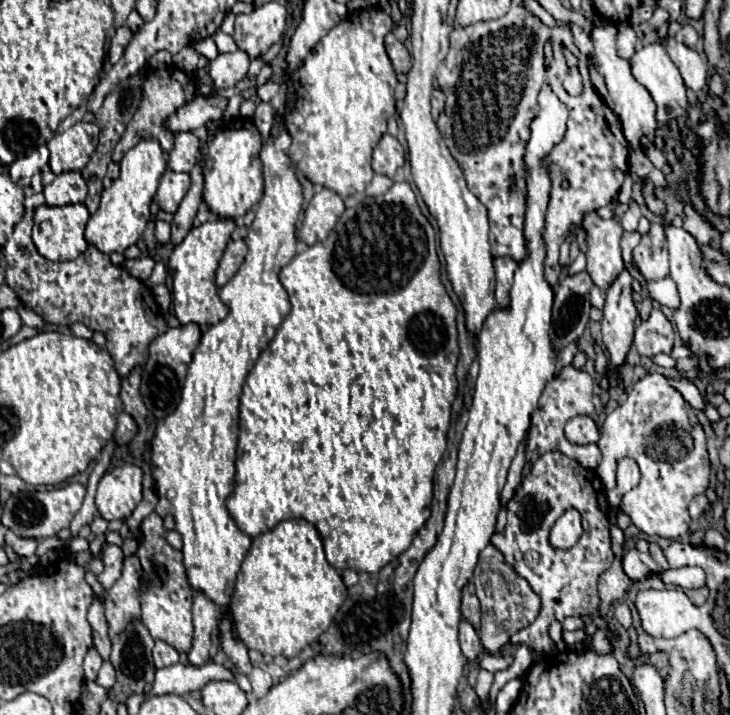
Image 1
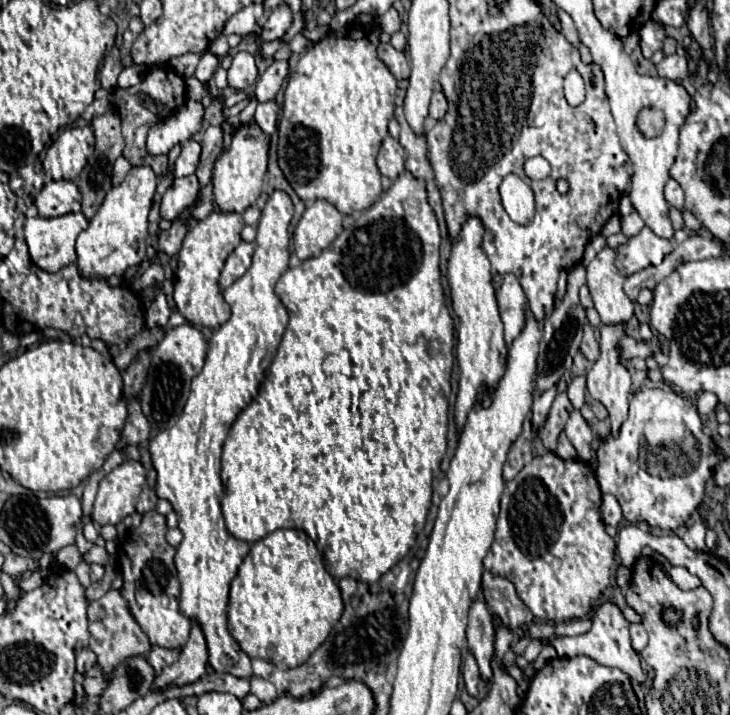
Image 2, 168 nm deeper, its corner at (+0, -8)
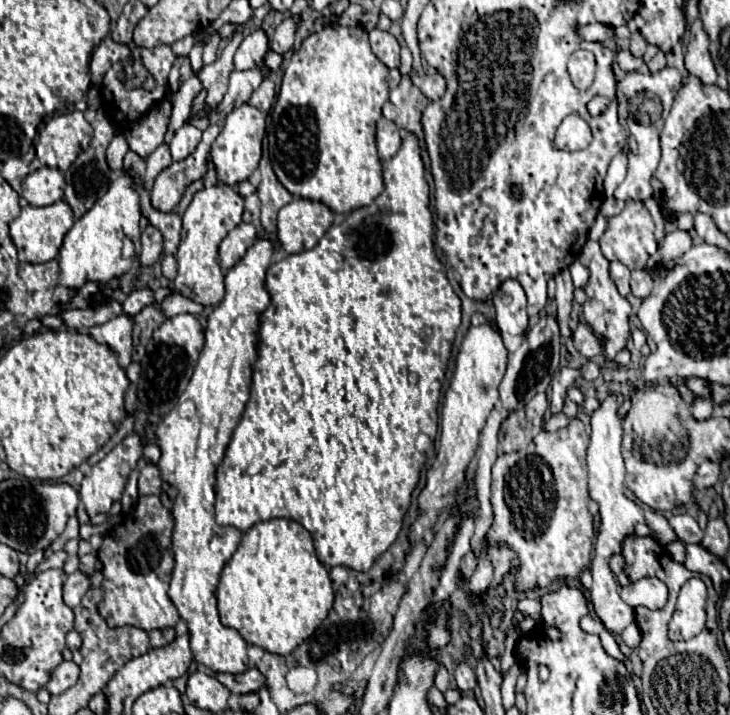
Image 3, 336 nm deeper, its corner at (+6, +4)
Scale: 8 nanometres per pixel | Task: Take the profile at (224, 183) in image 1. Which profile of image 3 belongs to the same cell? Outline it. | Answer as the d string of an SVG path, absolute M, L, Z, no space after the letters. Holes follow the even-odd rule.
M243 104L241 108L235 108L231 114L227 114L225 126L211 148L211 160L215 164L217 178L223 184L233 188L253 174L253 170L259 166L259 160L261 160L263 136L265 136L265 118L257 108Z

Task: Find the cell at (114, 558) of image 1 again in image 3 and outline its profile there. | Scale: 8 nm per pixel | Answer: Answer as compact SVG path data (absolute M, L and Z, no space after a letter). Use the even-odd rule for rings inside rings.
M77 570L77 572L69 574L69 578L67 578L65 586L63 586L63 600L65 600L65 604L75 608L81 602L83 594L89 590L89 586L91 586L91 578L85 572Z

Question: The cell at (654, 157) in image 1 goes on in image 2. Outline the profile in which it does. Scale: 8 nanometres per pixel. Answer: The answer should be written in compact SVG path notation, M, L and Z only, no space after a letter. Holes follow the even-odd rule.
M669 180L665 186L665 198L671 206L675 206L677 210L683 210L683 190L675 180Z

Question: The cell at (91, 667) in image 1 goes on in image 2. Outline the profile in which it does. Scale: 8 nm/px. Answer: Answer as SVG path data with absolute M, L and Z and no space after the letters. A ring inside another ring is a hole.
M83 648L77 652L77 672L85 672L91 666L95 666L95 654L89 648Z

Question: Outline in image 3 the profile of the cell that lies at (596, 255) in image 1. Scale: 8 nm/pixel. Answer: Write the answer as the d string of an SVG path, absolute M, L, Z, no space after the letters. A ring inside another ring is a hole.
M587 240L585 248L579 254L579 262L589 270L589 282L585 286L587 302L583 304L583 316L585 322L603 338L605 344L605 354L609 360L615 358L615 354L625 348L627 338L629 338L629 314L631 314L631 304L627 302L625 296L617 292L617 286L613 284L609 276L609 260L601 254L599 242Z

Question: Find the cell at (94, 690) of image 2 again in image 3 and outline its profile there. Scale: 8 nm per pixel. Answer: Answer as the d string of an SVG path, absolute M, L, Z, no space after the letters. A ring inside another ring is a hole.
M63 662L55 668L53 678L47 682L45 688L51 694L61 694L77 682L77 676L79 676L79 666L75 662Z

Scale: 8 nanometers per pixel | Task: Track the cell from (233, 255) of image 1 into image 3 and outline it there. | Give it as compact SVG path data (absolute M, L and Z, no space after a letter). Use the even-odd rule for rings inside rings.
M239 224L235 226L227 236L225 240L221 242L219 246L219 264L221 264L221 270L227 272L245 252L247 248L257 240L257 230L253 224Z

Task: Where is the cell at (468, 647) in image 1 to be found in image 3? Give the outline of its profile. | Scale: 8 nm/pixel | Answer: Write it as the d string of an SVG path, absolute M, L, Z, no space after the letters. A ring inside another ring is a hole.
M461 662L457 668L455 668L455 680L457 680L457 686L461 692L467 692L467 690L475 690L477 686L477 680L475 680L475 672L469 664Z

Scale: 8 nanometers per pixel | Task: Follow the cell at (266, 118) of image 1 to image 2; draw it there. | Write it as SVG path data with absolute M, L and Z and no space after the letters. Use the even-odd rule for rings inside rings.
M267 100L267 102L259 102L257 110L255 110L255 122L263 128L265 134L273 134L277 128L277 104L275 100Z

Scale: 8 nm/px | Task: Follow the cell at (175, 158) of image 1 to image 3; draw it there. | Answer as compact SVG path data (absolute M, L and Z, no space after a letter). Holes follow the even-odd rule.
M185 122L185 124L175 132L175 136L173 136L171 144L169 144L173 160L177 162L177 160L183 160L183 158L187 158L189 154L193 154L195 148L197 148L197 144L199 144L199 140L201 140L201 130L197 130L191 122Z

